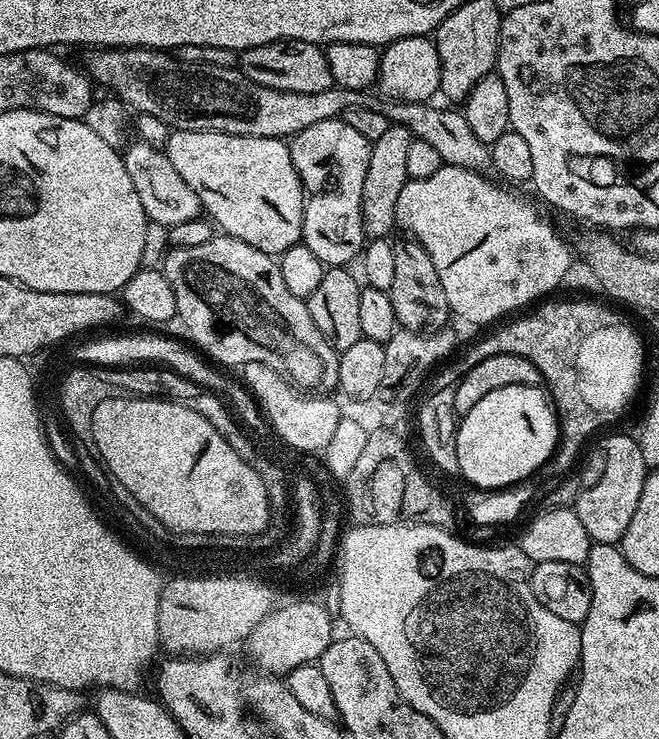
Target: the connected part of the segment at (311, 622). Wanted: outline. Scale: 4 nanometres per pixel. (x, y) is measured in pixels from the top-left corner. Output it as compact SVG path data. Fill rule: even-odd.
M296 600L285 608L277 607L246 639L246 646L260 659L259 671L287 674L303 664L314 664L334 642L332 616L312 600Z

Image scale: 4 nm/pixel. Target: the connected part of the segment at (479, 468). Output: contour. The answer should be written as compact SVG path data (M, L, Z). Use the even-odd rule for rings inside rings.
M502 386L494 394L486 394L474 410L470 410L459 421L457 430L457 452L459 475L465 476L473 488L499 490L519 485L528 475L539 473L540 469L553 456L558 447L558 419L553 402L543 387Z

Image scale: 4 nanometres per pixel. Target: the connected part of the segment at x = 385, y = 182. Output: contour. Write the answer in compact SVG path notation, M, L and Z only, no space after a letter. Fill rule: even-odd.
M389 123L382 138L371 143L370 162L366 166L366 182L362 182L362 226L368 240L383 240L391 237L392 228L397 227L396 211L398 194L406 186L406 161L410 142L414 139L409 128L401 124Z

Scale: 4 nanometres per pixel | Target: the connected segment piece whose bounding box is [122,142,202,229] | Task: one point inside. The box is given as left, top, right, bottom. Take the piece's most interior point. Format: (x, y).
(166, 199)

